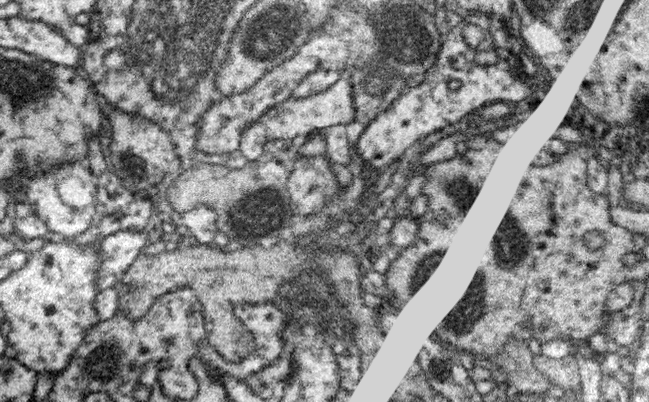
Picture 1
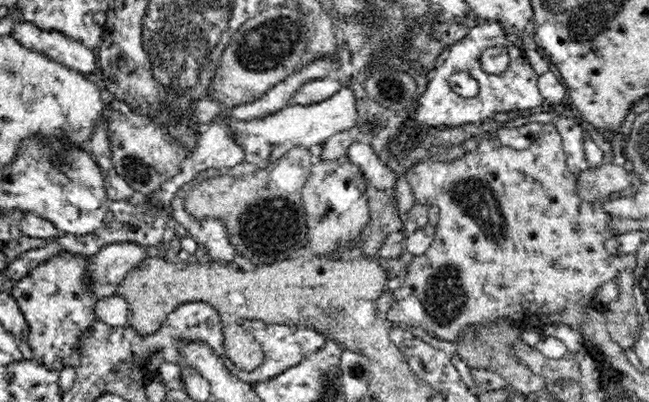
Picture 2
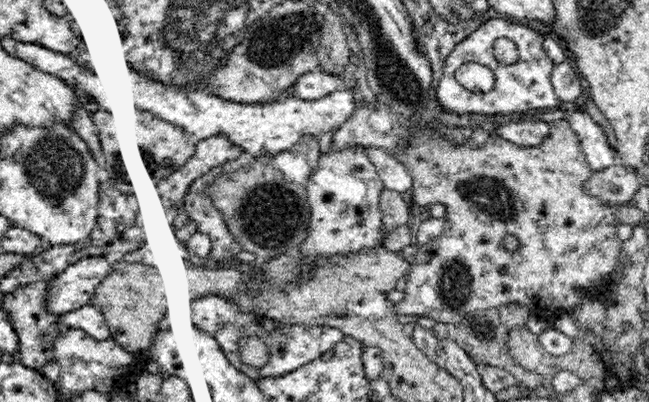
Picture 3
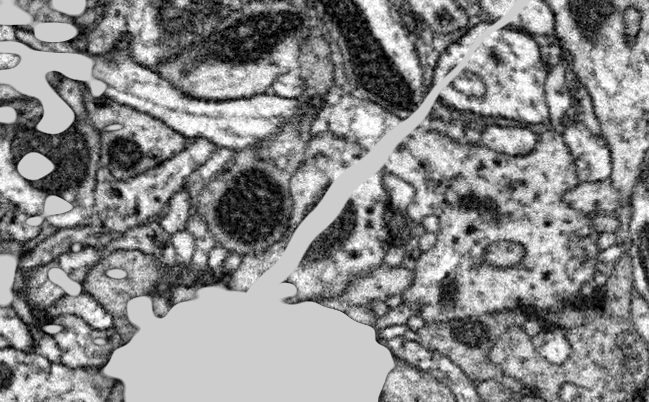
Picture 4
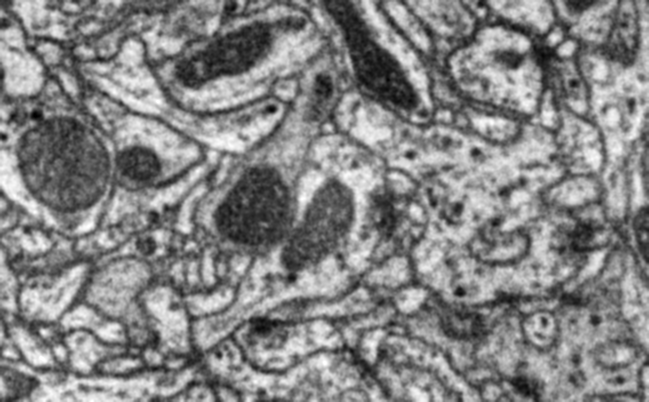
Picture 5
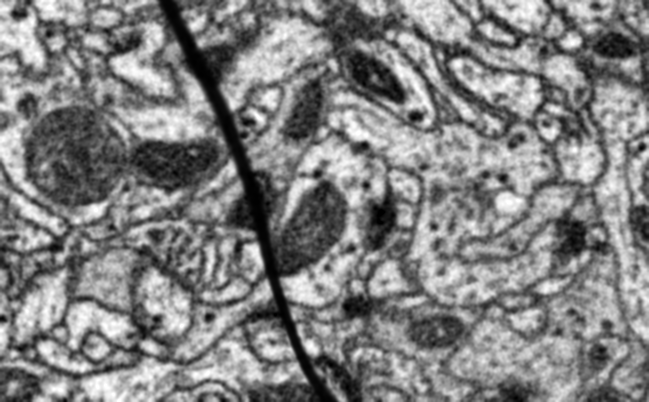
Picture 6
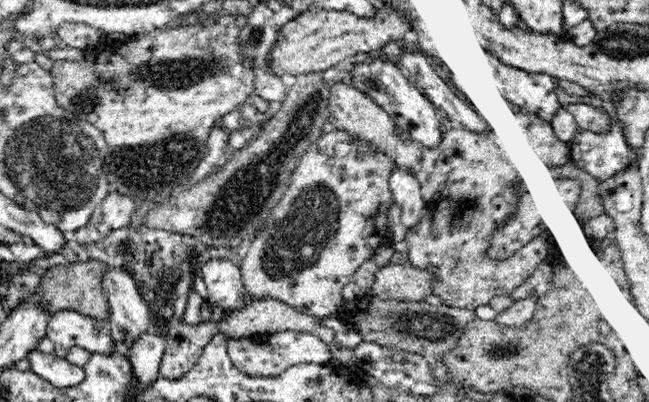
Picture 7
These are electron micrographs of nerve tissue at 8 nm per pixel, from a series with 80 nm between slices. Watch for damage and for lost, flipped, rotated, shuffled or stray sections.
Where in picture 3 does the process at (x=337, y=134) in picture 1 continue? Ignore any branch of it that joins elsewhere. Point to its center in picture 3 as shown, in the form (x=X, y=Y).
(x=393, y=173)

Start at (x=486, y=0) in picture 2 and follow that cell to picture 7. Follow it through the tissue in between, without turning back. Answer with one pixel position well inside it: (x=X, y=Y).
(x=538, y=1)

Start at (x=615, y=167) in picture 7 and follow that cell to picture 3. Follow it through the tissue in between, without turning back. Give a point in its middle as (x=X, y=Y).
(x=592, y=139)

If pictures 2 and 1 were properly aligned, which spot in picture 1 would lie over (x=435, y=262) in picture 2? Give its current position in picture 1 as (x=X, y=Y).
(x=417, y=249)

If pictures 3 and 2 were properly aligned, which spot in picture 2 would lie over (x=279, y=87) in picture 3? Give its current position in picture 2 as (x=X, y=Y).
(x=266, y=91)

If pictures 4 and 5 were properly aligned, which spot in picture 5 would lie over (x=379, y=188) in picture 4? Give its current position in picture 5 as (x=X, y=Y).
(x=371, y=180)

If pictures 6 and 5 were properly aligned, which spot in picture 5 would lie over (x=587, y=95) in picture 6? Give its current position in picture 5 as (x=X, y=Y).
(x=592, y=93)

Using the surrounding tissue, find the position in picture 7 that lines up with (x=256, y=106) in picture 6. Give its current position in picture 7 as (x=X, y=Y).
(x=267, y=99)

